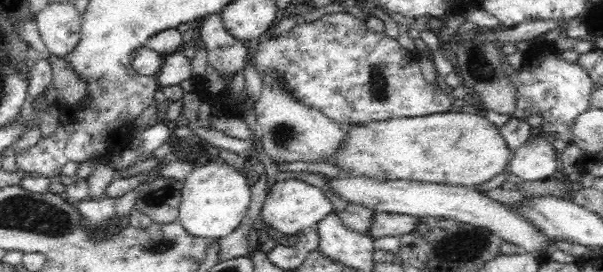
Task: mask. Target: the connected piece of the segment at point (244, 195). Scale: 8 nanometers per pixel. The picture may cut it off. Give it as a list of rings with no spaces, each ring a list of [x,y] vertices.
[[[210,162],[190,170],[183,179],[177,221],[194,236],[220,239],[230,235],[249,212],[251,185],[247,178],[226,162]]]

